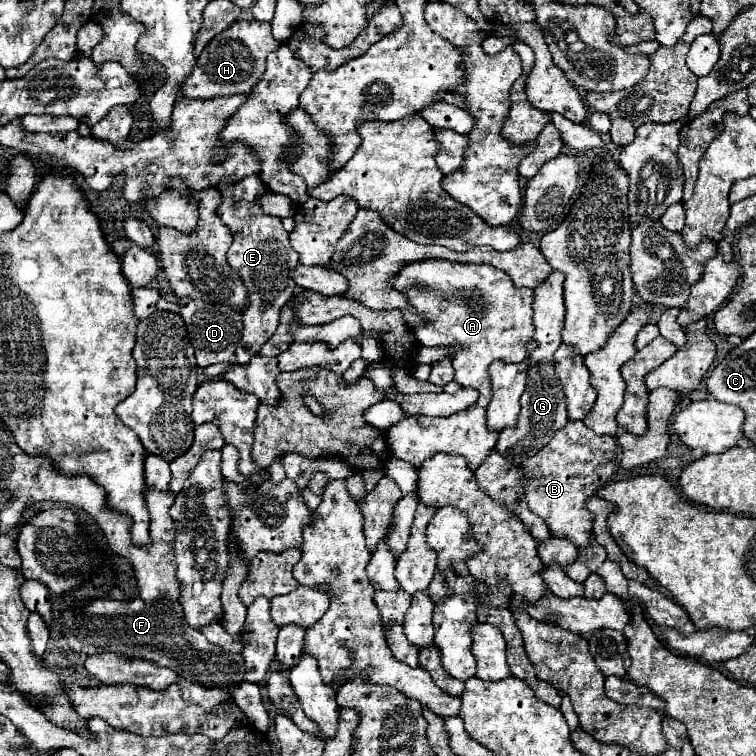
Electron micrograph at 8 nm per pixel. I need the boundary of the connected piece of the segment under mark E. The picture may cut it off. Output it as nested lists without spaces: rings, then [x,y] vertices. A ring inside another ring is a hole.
[[[248,175],[240,179],[240,183],[218,185],[222,201],[216,209],[216,215],[234,235],[234,243],[228,249],[228,265],[240,275],[248,289],[250,303],[244,309],[244,331],[242,339],[236,347],[236,363],[248,365],[254,355],[262,349],[262,345],[272,337],[278,327],[278,313],[282,305],[292,299],[296,283],[290,273],[298,263],[298,253],[292,249],[288,241],[288,231],[282,227],[282,219],[266,215],[260,205],[260,195],[268,189],[258,175]]]

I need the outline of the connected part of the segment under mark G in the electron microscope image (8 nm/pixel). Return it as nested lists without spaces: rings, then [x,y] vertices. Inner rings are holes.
[[[538,363],[532,365],[526,373],[526,391],[520,399],[520,415],[516,421],[516,427],[500,431],[500,439],[496,443],[496,451],[514,463],[524,463],[528,457],[534,455],[554,437],[558,429],[562,429],[568,423],[568,411],[566,411],[566,399],[562,383],[554,371],[554,363]]]

